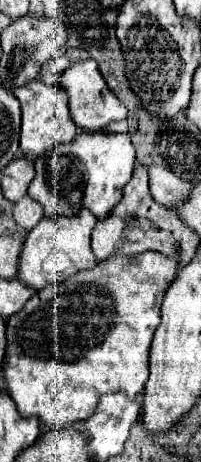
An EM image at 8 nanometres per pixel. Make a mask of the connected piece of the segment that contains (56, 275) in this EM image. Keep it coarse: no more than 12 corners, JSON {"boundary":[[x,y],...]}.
{"boundary":[[42,217],[16,279],[40,291],[96,267],[96,219]]}

